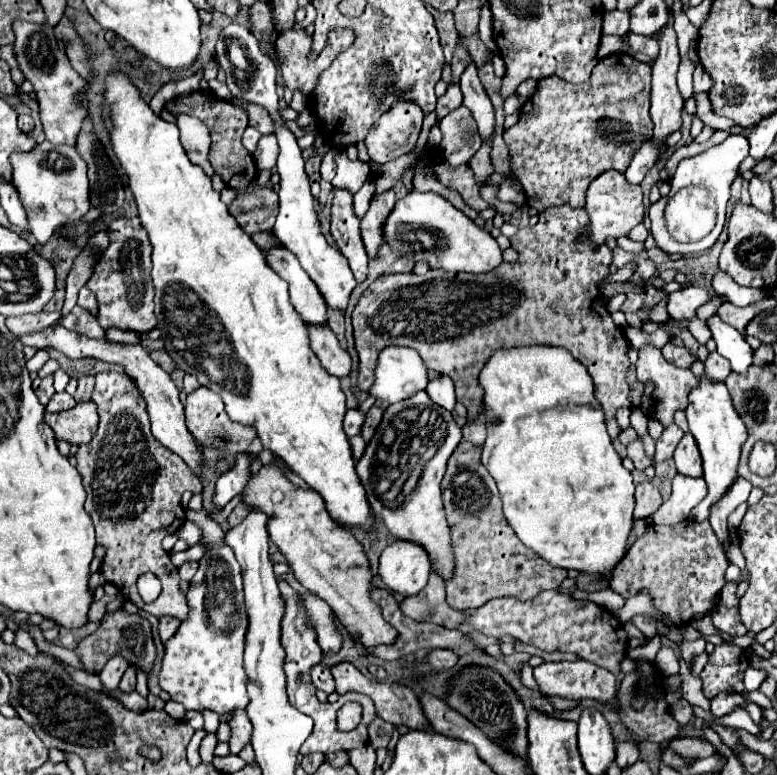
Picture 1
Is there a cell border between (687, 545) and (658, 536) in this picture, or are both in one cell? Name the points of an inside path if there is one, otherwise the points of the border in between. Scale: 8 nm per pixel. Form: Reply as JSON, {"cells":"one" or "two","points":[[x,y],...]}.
{"cells":"one","points":[[673,542]]}

